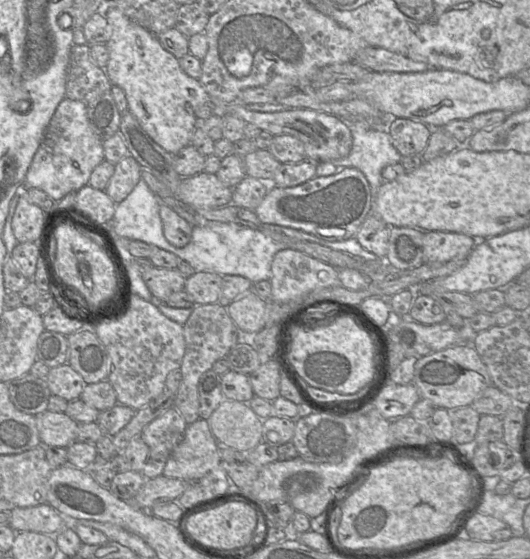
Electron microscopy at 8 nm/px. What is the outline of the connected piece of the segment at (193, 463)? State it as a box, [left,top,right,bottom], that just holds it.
[163,419,222,482]

